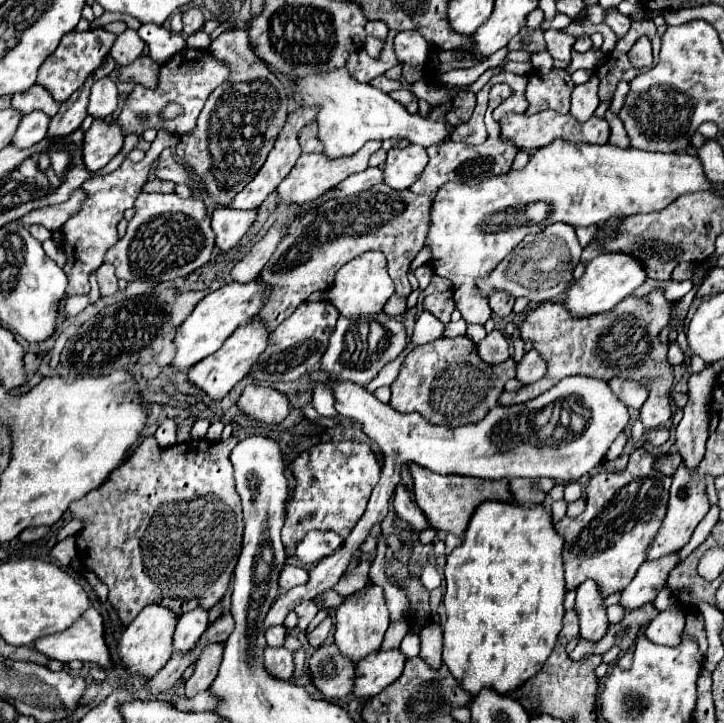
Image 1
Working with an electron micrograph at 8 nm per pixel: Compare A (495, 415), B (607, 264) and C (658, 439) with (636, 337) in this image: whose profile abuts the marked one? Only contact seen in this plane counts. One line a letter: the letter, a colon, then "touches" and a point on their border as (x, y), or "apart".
A: touches (553, 386)
B: touches (593, 314)
C: touches (655, 428)

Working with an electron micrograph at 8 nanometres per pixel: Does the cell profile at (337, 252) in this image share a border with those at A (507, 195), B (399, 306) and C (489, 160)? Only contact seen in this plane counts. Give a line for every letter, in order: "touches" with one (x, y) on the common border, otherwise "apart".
A: touches (429, 222)
B: touches (400, 295)
C: touches (421, 193)

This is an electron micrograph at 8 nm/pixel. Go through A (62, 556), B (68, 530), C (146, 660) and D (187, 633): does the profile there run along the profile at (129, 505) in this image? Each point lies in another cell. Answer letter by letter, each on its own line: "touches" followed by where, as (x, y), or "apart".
A: touches (75, 545)
B: touches (82, 522)
C: touches (158, 604)
D: touches (194, 609)

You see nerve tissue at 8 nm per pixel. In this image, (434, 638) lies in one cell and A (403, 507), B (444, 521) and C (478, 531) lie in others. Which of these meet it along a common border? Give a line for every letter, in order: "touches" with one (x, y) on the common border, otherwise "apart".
A: apart
B: apart
C: touches (442, 646)

